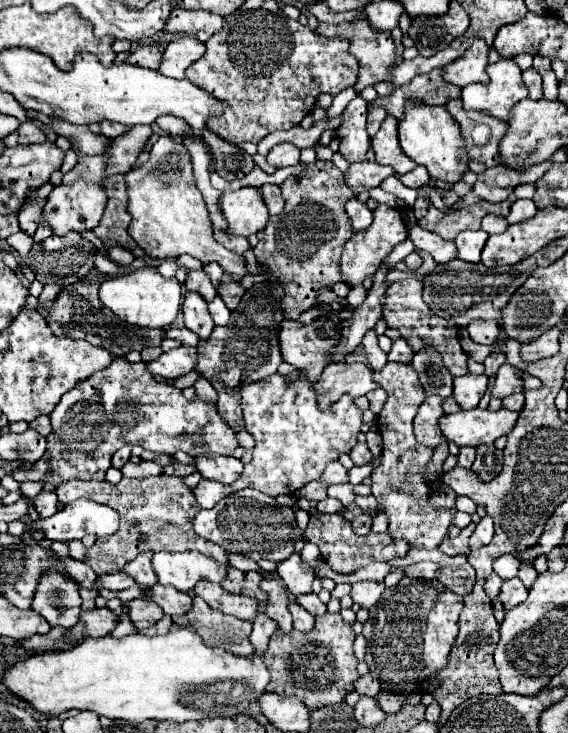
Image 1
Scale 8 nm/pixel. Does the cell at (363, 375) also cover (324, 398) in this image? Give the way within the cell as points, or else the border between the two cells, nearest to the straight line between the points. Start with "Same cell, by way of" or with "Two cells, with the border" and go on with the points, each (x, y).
Same cell, by way of (342, 381)

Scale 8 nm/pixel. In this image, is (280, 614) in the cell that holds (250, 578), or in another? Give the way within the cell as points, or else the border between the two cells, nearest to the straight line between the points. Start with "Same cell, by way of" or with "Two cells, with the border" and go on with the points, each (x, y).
Two cells, with the border (265, 575), (259, 587), (268, 595), (267, 602)

